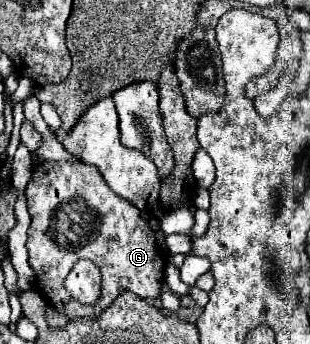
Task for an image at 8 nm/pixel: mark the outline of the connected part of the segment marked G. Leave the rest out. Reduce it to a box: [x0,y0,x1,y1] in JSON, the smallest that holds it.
[25,160,169,320]

